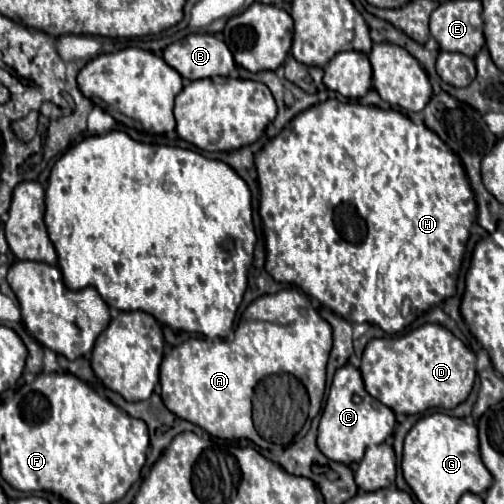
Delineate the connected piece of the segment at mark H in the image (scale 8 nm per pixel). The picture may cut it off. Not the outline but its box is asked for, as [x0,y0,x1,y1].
[255,99,477,333]

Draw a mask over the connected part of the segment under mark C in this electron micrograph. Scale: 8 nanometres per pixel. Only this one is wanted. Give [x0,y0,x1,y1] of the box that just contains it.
[317,363,397,465]

